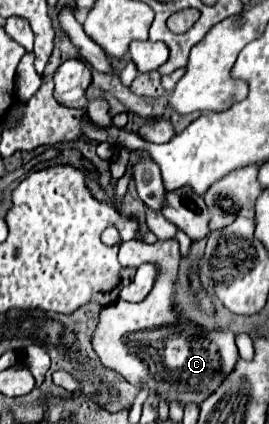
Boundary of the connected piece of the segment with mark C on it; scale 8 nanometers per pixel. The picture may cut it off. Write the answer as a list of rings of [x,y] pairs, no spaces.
[[[142,239],[126,241],[120,247],[118,261],[124,267],[156,263],[160,267],[160,275],[154,289],[142,303],[114,303],[102,309],[96,333],[92,337],[94,351],[102,359],[102,365],[116,369],[136,387],[148,385],[148,393],[158,395],[158,399],[166,403],[178,401],[180,405],[200,405],[222,385],[224,377],[232,373],[232,367],[240,357],[234,343],[234,333],[204,331],[190,321],[180,319],[172,311],[172,285],[180,275],[180,245],[176,239],[156,243],[146,243]]]

